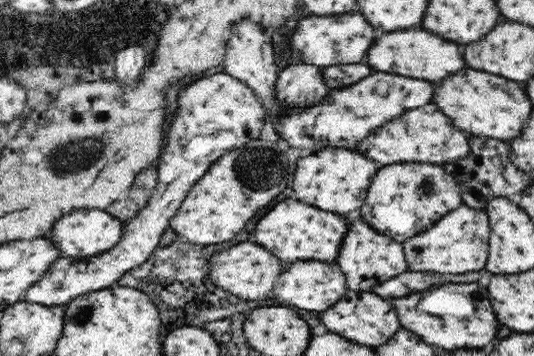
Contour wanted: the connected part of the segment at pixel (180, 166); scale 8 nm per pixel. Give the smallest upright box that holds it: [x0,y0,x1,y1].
[23,74,267,305]

